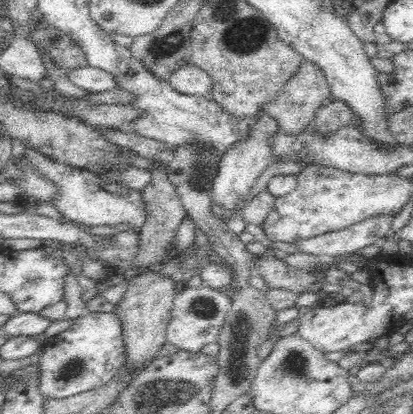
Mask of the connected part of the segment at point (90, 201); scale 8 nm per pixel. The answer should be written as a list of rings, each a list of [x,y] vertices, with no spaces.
[[[25,149],[24,152],[31,166],[35,166],[37,172],[43,174],[49,182],[55,182],[59,188],[59,197],[55,199],[55,207],[69,221],[76,221],[78,225],[97,227],[97,225],[129,225],[135,232],[143,229],[147,221],[145,202],[142,191],[122,186],[111,179],[103,178],[89,170],[80,170],[63,163],[59,163],[36,149]]]

